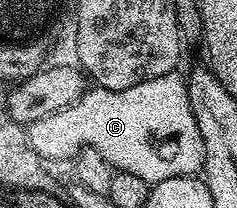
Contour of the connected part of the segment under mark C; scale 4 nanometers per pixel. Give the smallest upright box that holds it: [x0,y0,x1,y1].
[27,73,203,185]

